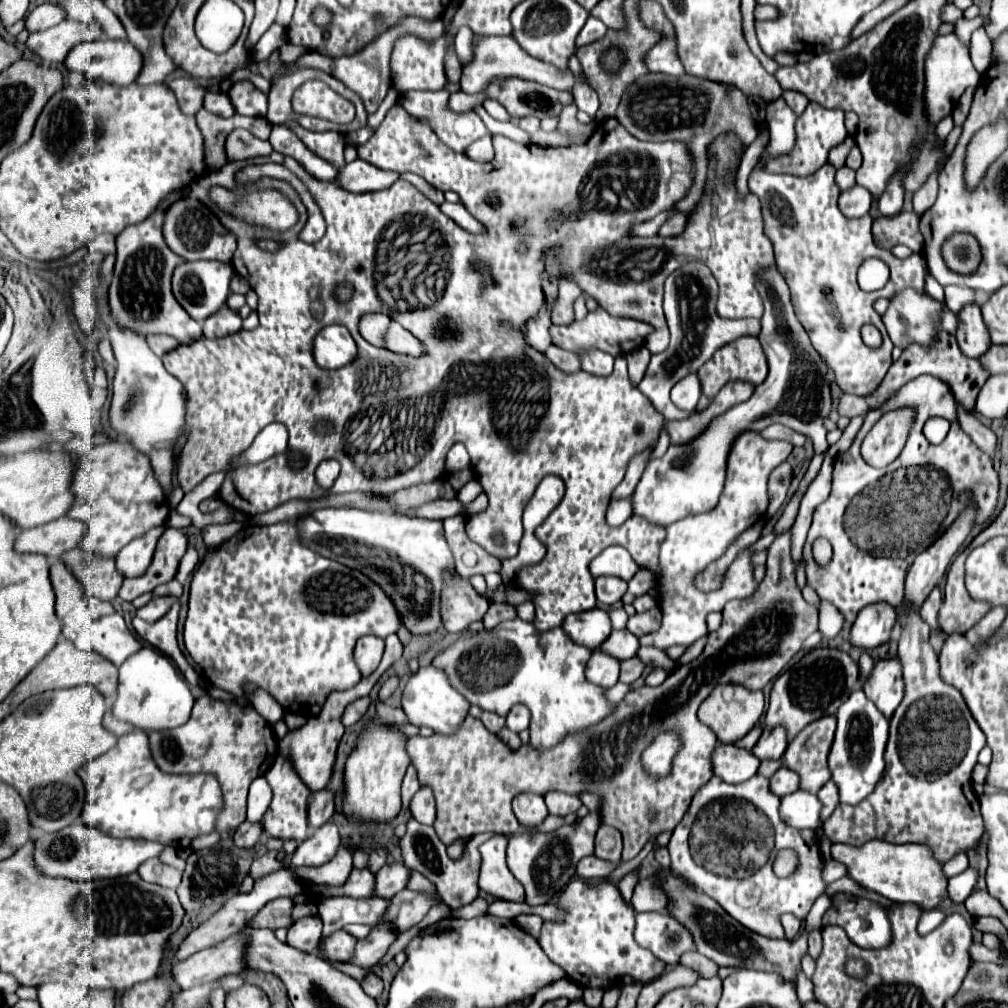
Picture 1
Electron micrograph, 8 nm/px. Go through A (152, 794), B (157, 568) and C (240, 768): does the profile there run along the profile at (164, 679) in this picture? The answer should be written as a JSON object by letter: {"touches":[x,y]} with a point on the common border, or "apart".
{"A":{"touches":[141,730]},"B":"apart","C":{"touches":[176,727]}}

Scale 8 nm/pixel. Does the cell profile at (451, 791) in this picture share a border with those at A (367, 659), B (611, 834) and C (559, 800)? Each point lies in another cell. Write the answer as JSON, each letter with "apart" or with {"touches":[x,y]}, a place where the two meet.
{"A":"apart","B":{"touches":[620,834]},"C":{"touches":[562,792]}}

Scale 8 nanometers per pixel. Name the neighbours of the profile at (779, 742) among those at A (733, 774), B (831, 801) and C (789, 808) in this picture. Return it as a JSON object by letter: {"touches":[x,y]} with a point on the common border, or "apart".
{"A":{"touches":[754,755]},"B":"apart","C":"apart"}

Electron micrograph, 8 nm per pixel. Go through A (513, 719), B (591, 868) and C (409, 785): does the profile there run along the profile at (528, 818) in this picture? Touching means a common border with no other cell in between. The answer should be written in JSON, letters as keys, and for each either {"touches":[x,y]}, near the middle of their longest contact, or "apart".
{"A":"apart","B":"apart","C":"apart"}

